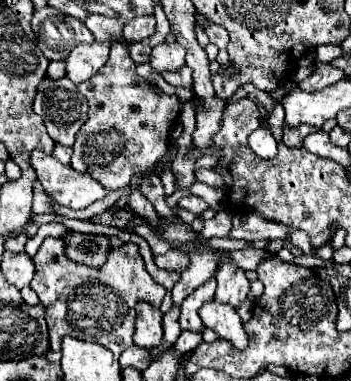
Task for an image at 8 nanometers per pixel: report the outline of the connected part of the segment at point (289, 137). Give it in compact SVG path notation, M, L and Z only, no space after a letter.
M284 126L284 138L282 138L282 142L286 144L286 146L302 146L302 140L304 140L304 136L306 134L310 134L310 132L314 132L316 128L314 126L298 126L298 130L290 130L288 126Z

